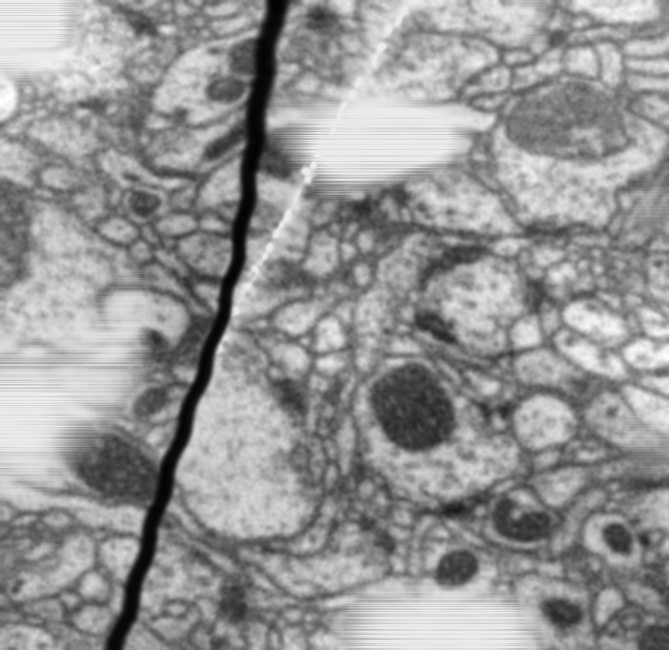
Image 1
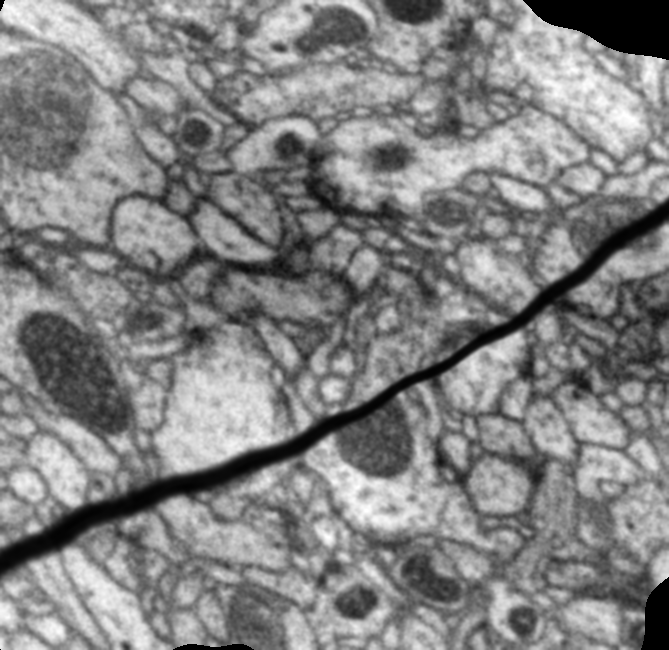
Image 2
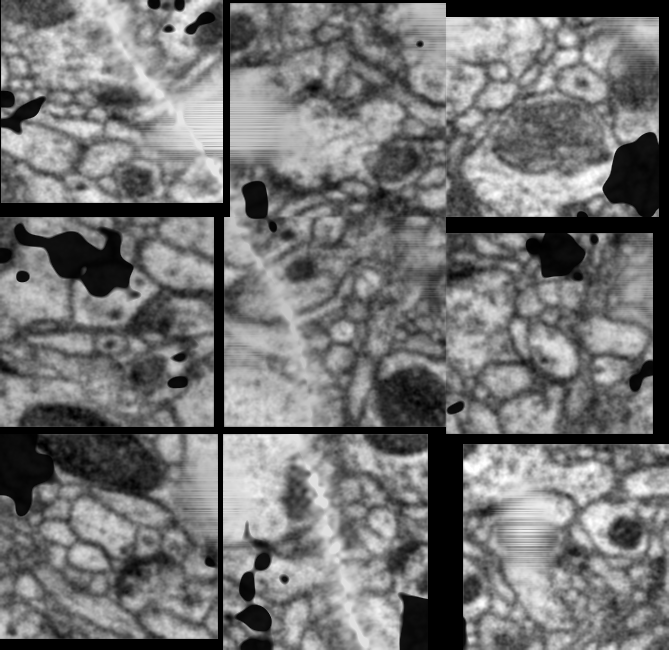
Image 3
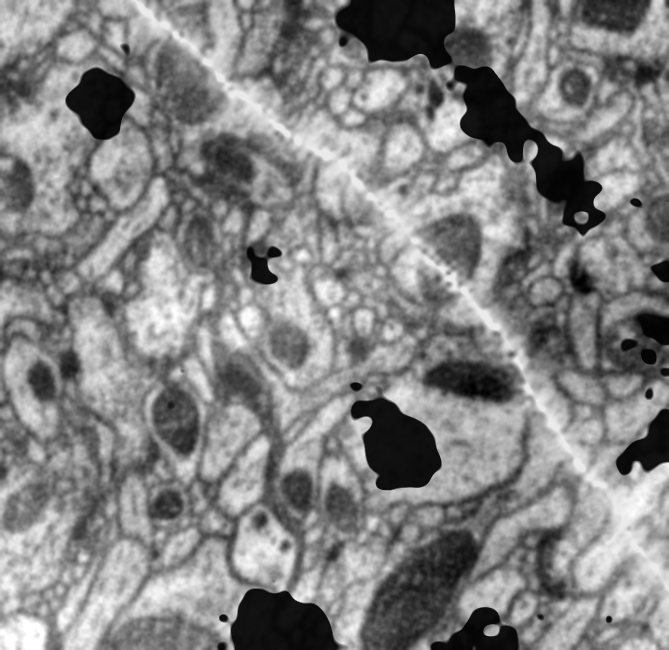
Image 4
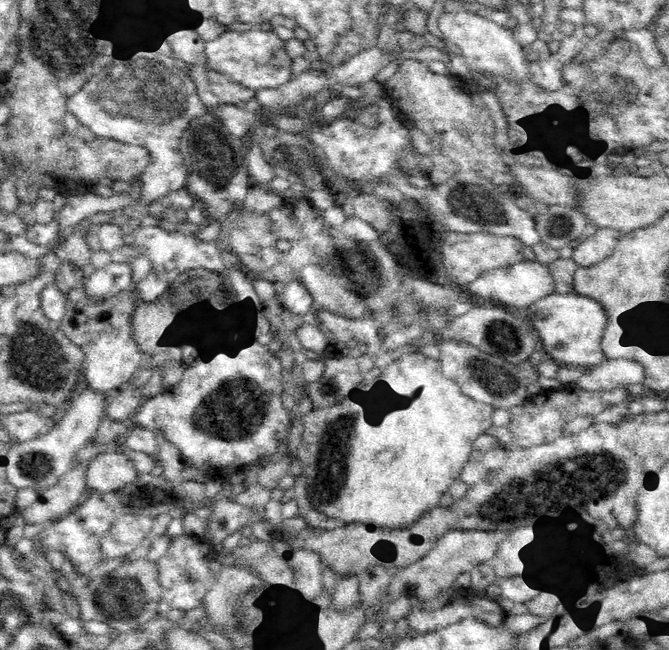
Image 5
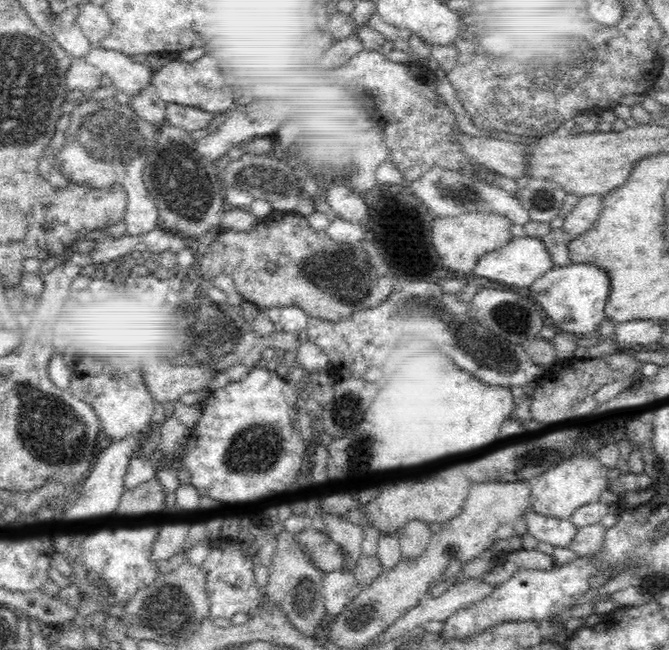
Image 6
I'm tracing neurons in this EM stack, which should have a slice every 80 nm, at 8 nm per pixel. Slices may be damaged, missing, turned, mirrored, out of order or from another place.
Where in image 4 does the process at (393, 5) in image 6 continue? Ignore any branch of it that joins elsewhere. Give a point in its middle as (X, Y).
(35, 383)

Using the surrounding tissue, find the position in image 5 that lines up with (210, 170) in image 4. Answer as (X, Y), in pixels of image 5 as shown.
(229, 145)

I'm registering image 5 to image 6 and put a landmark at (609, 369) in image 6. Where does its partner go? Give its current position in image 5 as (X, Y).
(597, 400)

